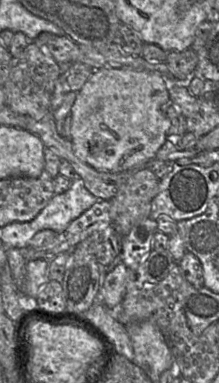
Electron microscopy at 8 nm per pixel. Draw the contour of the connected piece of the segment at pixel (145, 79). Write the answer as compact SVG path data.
M101 68L77 92L71 108L71 138L75 155L94 169L122 172L155 158L167 140L170 121L166 106L170 103L169 85L176 80L168 74L132 68Z

